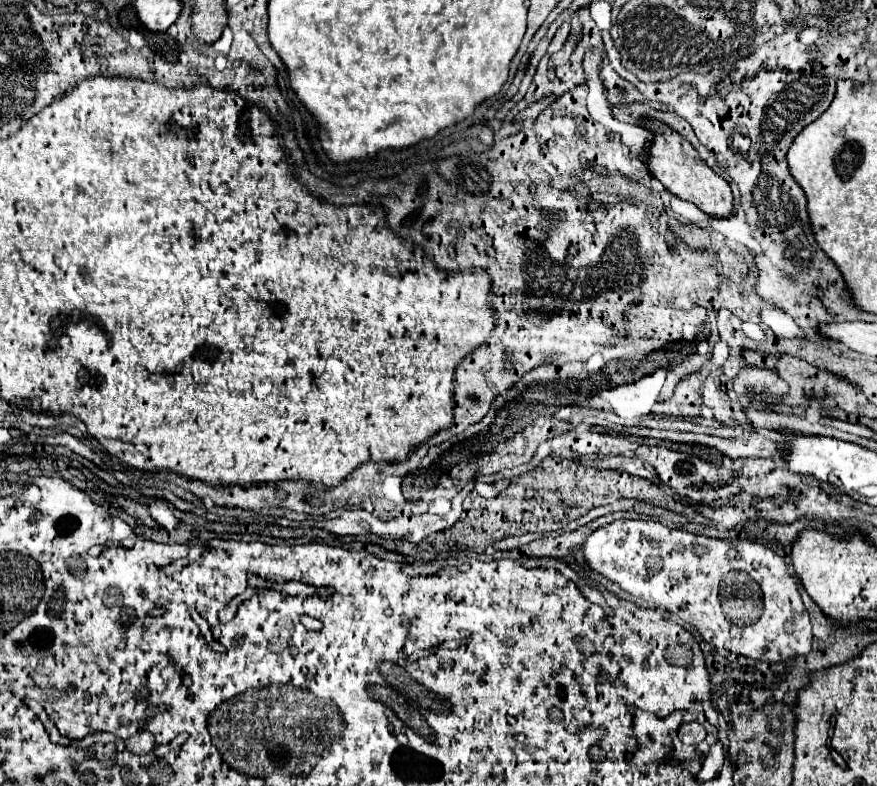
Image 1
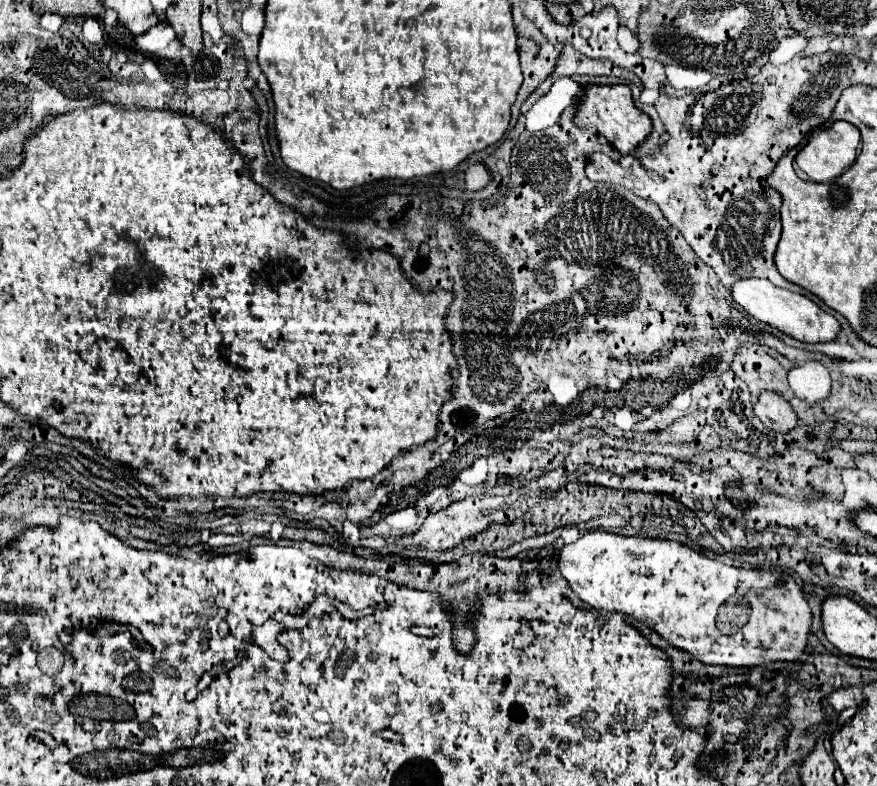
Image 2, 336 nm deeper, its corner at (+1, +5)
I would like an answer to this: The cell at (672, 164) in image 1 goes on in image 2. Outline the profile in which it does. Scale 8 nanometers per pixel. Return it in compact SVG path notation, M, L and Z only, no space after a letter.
M588 84L588 86L584 86L584 92L576 106L574 124L592 126L598 134L606 136L608 142L620 154L630 154L638 146L638 142L644 140L652 130L650 118L634 106L632 92L626 84L616 84L616 86L590 86Z

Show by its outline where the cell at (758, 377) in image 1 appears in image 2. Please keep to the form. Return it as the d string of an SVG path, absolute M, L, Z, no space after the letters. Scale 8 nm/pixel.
M762 392L754 404L754 414L776 432L790 432L798 424L798 416L792 406L776 392Z

